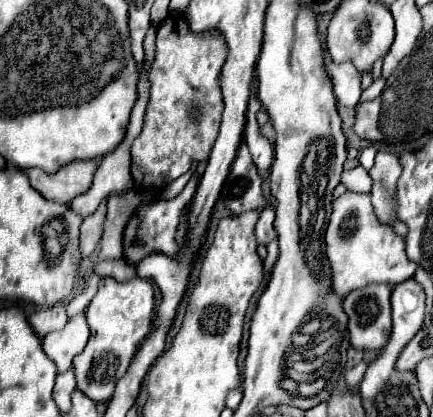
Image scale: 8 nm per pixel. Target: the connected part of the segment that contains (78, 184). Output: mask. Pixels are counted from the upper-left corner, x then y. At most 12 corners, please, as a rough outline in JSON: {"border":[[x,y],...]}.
{"border":[[96,160],[54,174],[28,170],[46,200],[70,204],[92,186]]}

